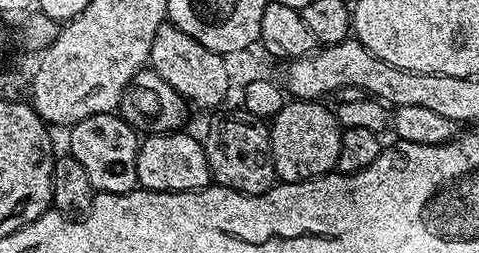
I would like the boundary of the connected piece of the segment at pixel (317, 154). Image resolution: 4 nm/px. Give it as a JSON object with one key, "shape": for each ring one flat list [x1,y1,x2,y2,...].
{"shape":[[287,101,281,113,270,120,271,148,273,149,273,165,276,180,285,183,300,183,306,179,318,179,320,175,332,174,338,168,341,153,341,137,344,128,339,125,339,118,334,110,326,107,323,101]]}

